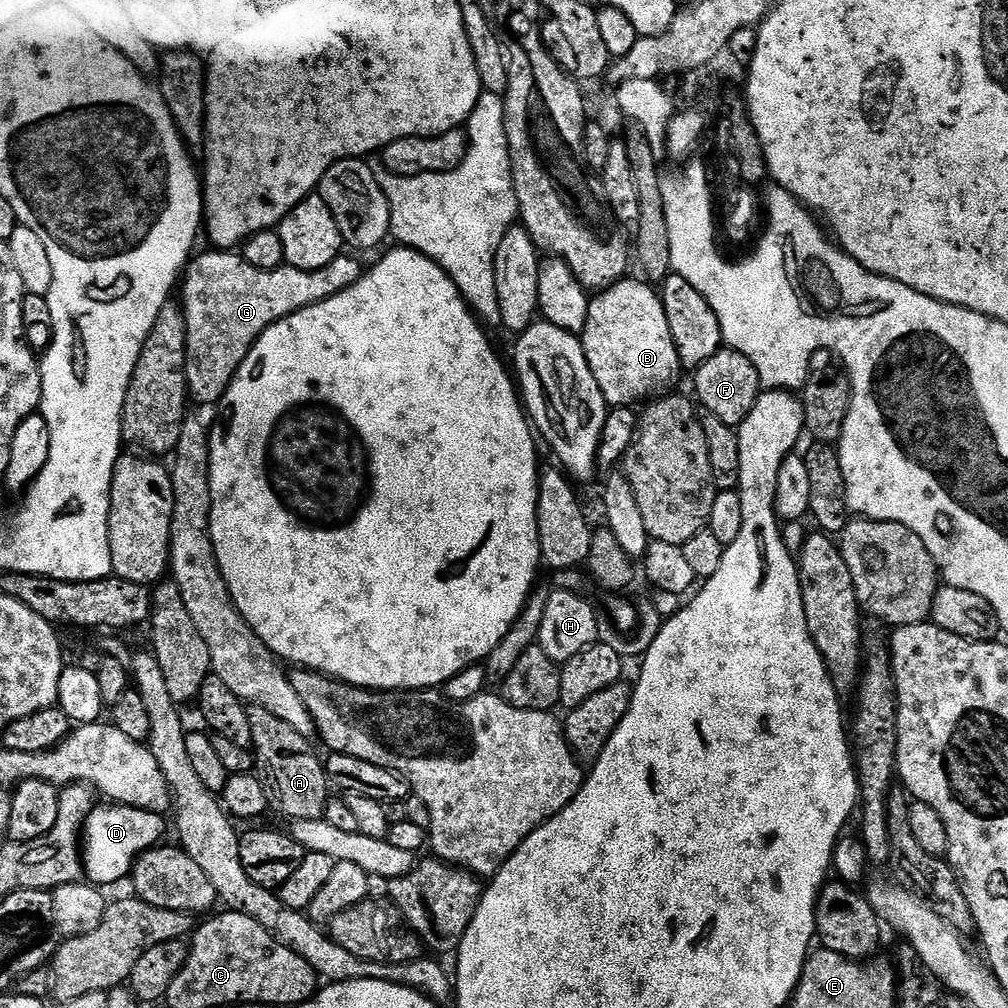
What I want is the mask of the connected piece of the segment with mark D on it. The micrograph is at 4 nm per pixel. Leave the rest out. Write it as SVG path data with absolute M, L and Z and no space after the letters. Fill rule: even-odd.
M128 805L98 806L88 816L82 833L85 877L97 887L107 888L131 875L138 857L157 847L166 832L166 819L159 812Z

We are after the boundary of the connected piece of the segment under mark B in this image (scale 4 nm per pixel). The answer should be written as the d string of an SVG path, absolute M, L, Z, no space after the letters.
M625 278L616 285L597 293L591 299L587 325L581 335L581 344L584 347L587 361L590 362L591 372L609 407L612 408L631 407L647 397L652 400L667 395L673 389L671 387L677 382L683 367L678 358L673 334L670 333L663 297L653 285L632 279Z

